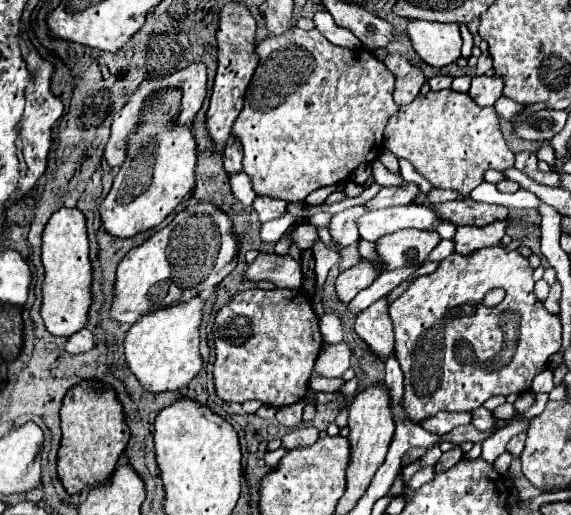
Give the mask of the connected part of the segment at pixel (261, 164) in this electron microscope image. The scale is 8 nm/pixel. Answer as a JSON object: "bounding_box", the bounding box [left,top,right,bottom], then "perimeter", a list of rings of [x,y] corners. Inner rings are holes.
{"bounding_box":[232,26,398,202],"perimeter":[[[298,26],[288,30],[282,36],[268,36],[264,42],[260,42],[256,46],[256,54],[258,54],[258,66],[256,72],[248,84],[246,96],[244,96],[244,108],[240,112],[240,116],[236,118],[236,122],[232,124],[232,136],[240,140],[242,144],[242,152],[244,152],[244,172],[250,176],[252,180],[252,188],[258,196],[270,196],[270,198],[280,198],[286,202],[302,202],[310,192],[322,188],[322,186],[334,186],[344,182],[360,164],[366,162],[374,162],[378,158],[378,154],[382,152],[382,132],[386,126],[386,120],[398,112],[396,102],[392,100],[392,92],[394,92],[394,78],[392,72],[370,52],[370,50],[348,50],[348,48],[340,48],[330,44],[316,28],[314,30],[300,30]]]}

